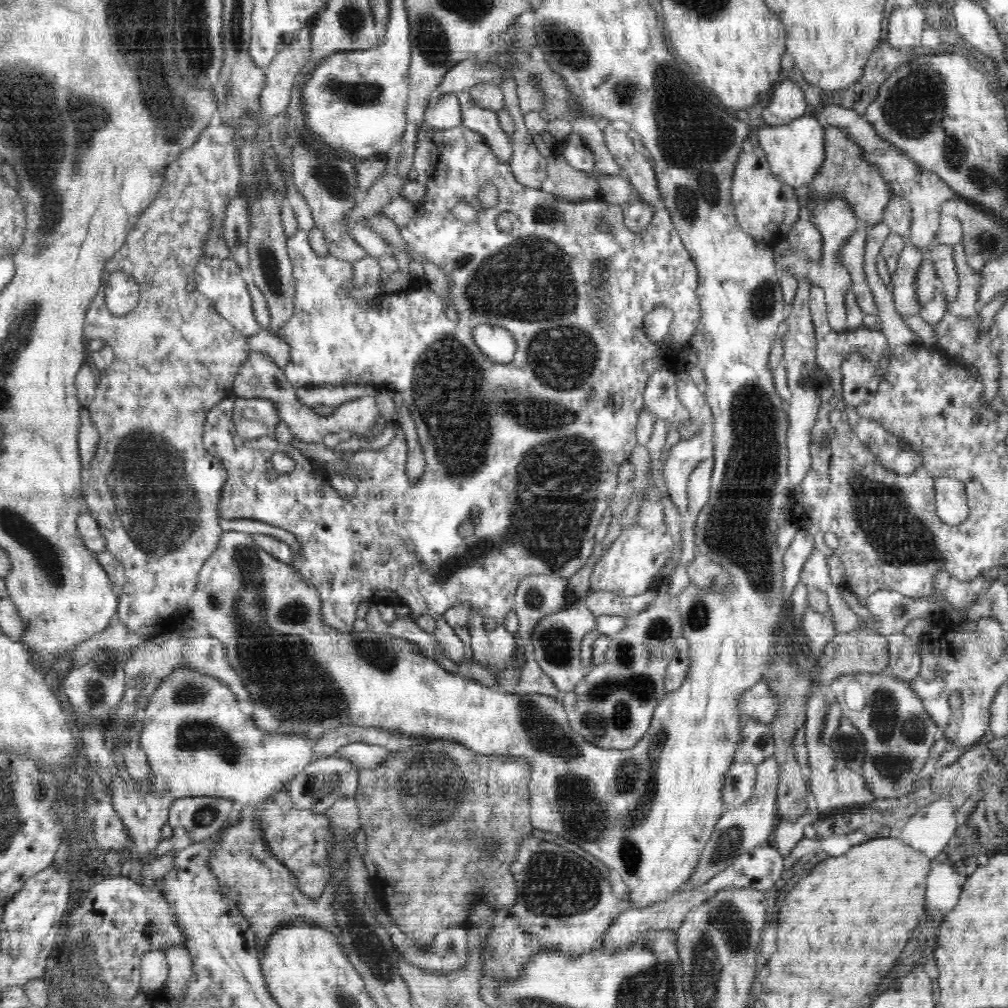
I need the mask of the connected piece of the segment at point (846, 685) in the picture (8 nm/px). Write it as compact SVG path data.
M887 669L882 670L879 673L854 672L852 674L842 674L842 676L838 676L838 678L836 678L830 685L829 691L830 695L836 698L839 702L843 715L840 716L841 725L837 729L840 734L837 736L836 734L833 734L831 740L828 740L826 744L835 753L836 758L841 761L841 764L854 772L861 773L866 779L867 787L875 796L878 796L878 798L898 798L898 796L904 796L904 794L908 794L910 790L914 790L914 782L916 782L916 778L918 778L918 772L926 766L926 762L928 762L928 758L931 755L931 748L936 742L936 735L939 730L937 724L926 712L921 698L918 698L918 695L909 687L909 682L892 677Z

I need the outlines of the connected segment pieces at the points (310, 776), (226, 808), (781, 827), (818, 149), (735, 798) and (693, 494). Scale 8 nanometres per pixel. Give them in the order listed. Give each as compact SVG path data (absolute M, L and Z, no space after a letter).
M325 756L314 759L306 768L291 778L287 791L295 807L325 814L326 810L338 800L349 796L353 798L358 790L358 769L347 759L339 756Z
M186 797L179 798L172 802L169 808L169 818L173 829L173 835L170 838L162 838L152 854L144 854L142 857L156 858L170 851L178 851L215 836L225 825L230 812L237 808L236 804L227 798L220 797Z
M807 809L796 822L778 820L779 824L775 828L773 845L780 851L783 857L788 856L792 852L792 848L804 838L806 826L814 824L816 818L818 818L818 814L811 813Z
M813 112L802 115L785 125L766 125L758 128L756 144L761 146L768 159L772 174L784 184L795 189L807 185L821 168L825 157L825 136L826 130Z
M734 761L726 771L721 799L724 809L743 805L752 794L755 785L756 764Z
M706 458L690 474L687 485L688 510L700 513L708 504L714 465L714 458Z

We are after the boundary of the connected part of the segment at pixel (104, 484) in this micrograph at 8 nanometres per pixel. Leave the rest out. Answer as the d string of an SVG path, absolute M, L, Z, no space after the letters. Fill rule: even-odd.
M217 120L212 121L198 136L190 148L183 150L180 156L173 160L165 168L165 181L158 191L157 197L141 212L136 214L136 220L126 237L124 245L113 254L112 258L105 264L102 278L102 289L98 296L94 297L92 304L85 314L84 334L87 339L100 338L111 346L114 354L114 362L108 368L101 371L100 381L97 383L94 398L86 407L85 411L89 413L99 432L98 451L94 461L88 467L86 480L82 486L82 494L85 500L86 511L96 519L100 527L100 532L106 539L107 550L124 565L126 583L118 597L118 610L116 616L123 622L123 625L134 634L146 638L147 640L159 634L168 634L178 628L183 619L190 613L188 602L194 589L198 585L199 575L203 564L208 557L217 549L221 539L223 529L219 525L218 506L221 499L221 490L226 483L228 474L224 469L221 461L218 461L212 454L206 451L203 444L203 430L208 411L218 404L224 398L234 394L234 380L240 372L240 366L244 364L251 350L243 335L235 326L232 326L228 320L222 318L215 311L215 306L210 303L195 286L195 268L198 264L204 246L208 242L212 225L222 225L224 222L227 206L229 202L240 193L240 178L242 165L237 150L238 123L222 123ZM122 271L129 274L138 283L139 301L132 312L122 316L116 316L108 312L105 305L104 292L108 279L115 272ZM154 434L164 440L164 444L154 444Z

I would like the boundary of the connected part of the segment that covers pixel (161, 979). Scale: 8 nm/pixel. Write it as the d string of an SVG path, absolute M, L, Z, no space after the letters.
M152 950L141 959L141 992L150 994L161 989L167 981L169 966L164 950Z

